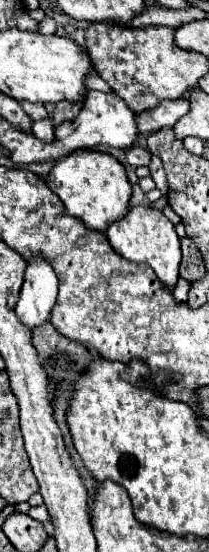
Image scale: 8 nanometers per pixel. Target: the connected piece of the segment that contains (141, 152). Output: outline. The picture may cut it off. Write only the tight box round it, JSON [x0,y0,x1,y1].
[126,147,152,167]

